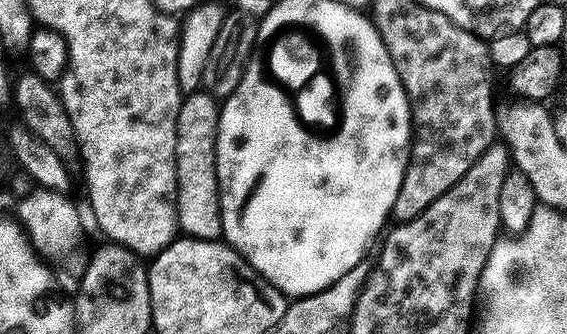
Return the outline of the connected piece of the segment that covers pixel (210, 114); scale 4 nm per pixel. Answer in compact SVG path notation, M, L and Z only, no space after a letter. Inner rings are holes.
M198 90L181 101L177 119L177 220L186 237L221 240L221 187L217 181L217 127L221 109L208 91Z

